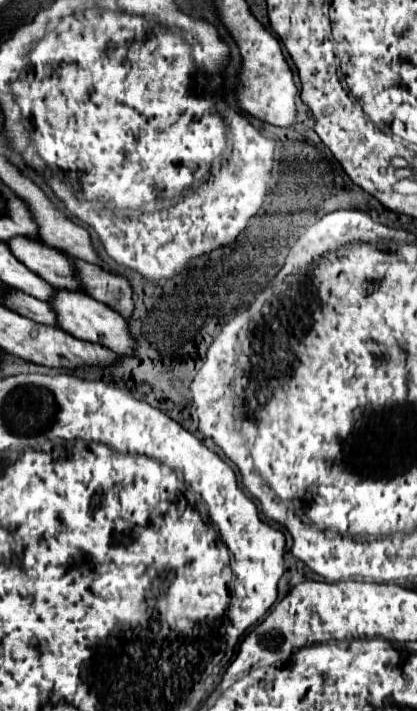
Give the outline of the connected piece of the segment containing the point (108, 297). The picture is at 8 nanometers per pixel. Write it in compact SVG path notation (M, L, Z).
M74 258L74 262L80 272L80 280L82 280L86 294L90 294L98 302L110 306L112 310L120 312L122 316L132 318L134 300L132 300L130 282L126 278L112 276L104 270L98 270L98 266L92 266L92 264L76 260L76 258Z

